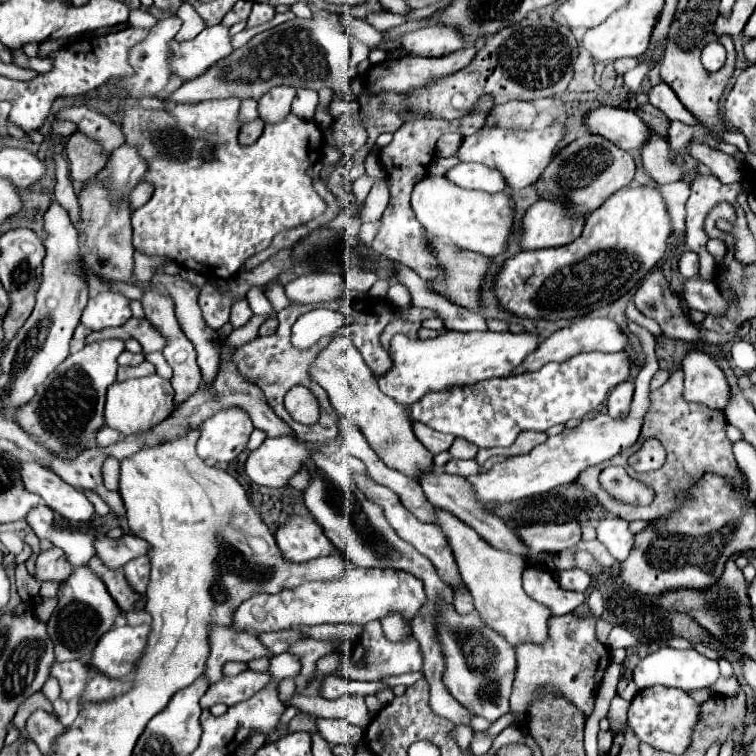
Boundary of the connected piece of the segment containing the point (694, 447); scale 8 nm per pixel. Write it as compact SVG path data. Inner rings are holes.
M677 369L671 373L671 377L667 379L665 385L661 385L659 389L651 391L651 407L649 411L645 413L645 423L643 423L641 434L636 446L621 451L621 455L615 455L613 459L609 459L607 463L601 463L597 467L587 467L577 479L575 483L589 491L591 495L595 495L595 499L607 509L611 511L613 515L625 519L625 521L635 521L635 519L659 519L659 517L669 517L679 505L677 505L677 493L679 491L687 491L695 485L695 481L699 481L703 477L703 473L715 473L715 475L721 475L725 479L731 479L735 487L741 487L743 485L743 479L741 479L741 471L737 467L737 461L733 457L733 443L727 439L727 419L723 415L723 411L717 411L717 409L709 409L701 403L691 403L691 401L685 401L683 399L683 371ZM648 438L657 438L665 451L667 451L667 463L659 469L659 471L649 471L649 473L637 473L635 469L629 467L627 459L629 455L636 451L638 447ZM609 465L621 465L625 467L631 477L643 481L645 485L653 487L655 489L655 499L651 505L647 507L635 507L635 505L625 505L625 503L619 503L619 501L613 501L599 485L597 477L599 473L609 467Z

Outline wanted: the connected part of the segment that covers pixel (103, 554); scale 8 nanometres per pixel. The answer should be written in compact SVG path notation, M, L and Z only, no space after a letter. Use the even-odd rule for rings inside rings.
M123 535L121 539L109 539L109 537L99 537L95 543L97 557L103 561L105 567L109 569L121 569L129 559L137 559L141 555L149 553L149 543L145 539L137 539L135 535Z

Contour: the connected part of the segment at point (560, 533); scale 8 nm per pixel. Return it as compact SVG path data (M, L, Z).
M577 521L569 523L537 523L519 529L519 537L529 547L531 557L539 553L561 553L573 549L581 541L581 527Z

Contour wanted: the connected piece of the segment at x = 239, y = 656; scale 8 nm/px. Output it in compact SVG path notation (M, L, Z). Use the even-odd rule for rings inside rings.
M215 625L211 629L211 655L207 659L205 677L209 685L215 685L221 679L221 669L227 661L243 661L249 663L251 659L269 657L269 651L259 643L259 639L245 631L233 631L233 627Z

